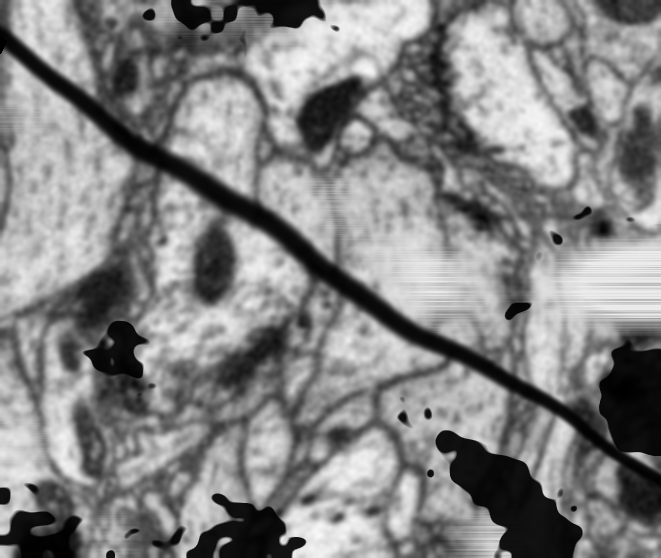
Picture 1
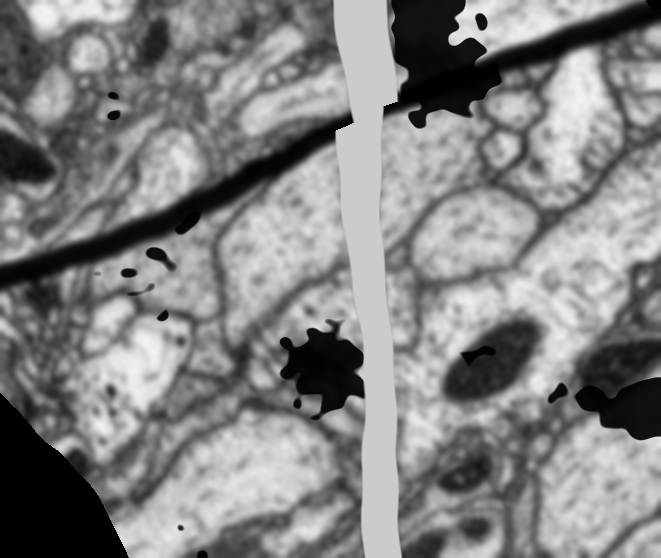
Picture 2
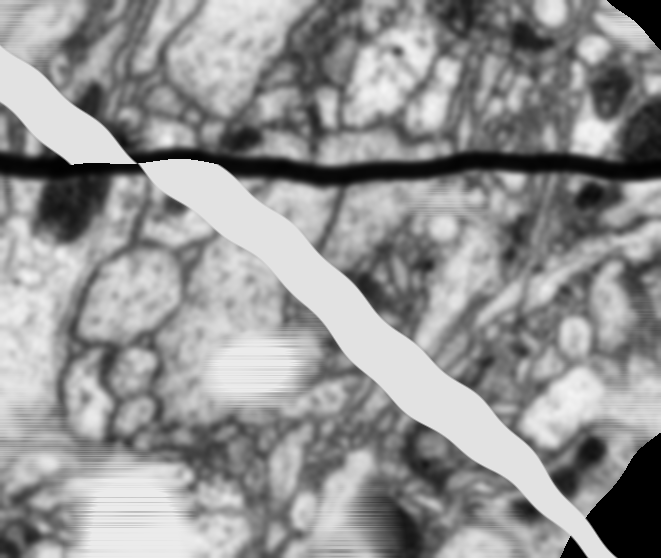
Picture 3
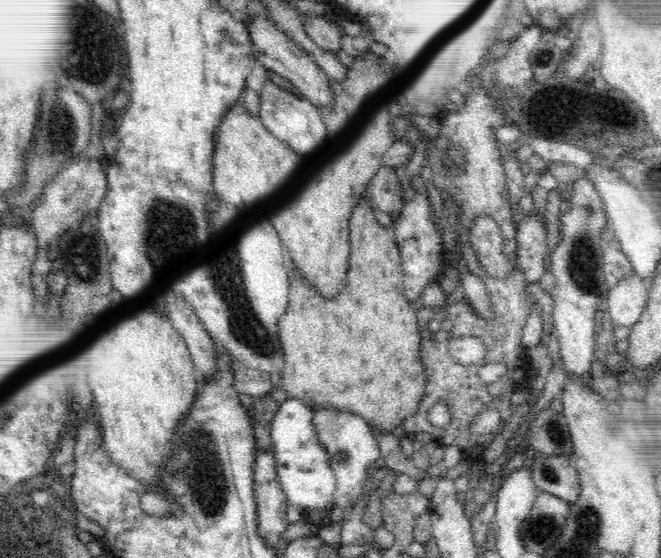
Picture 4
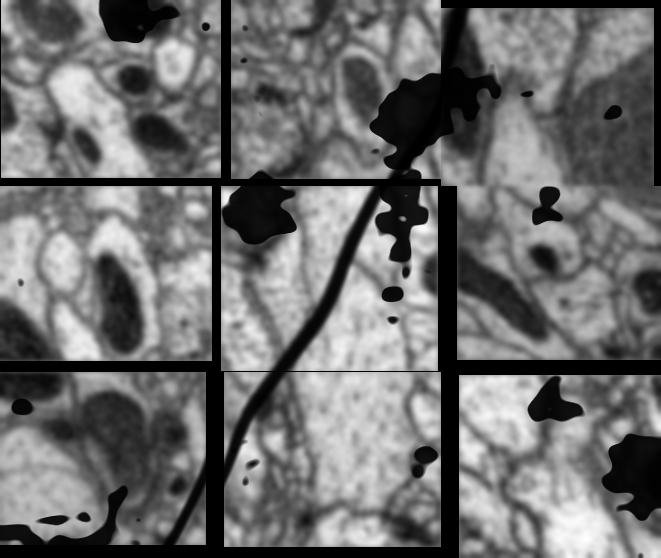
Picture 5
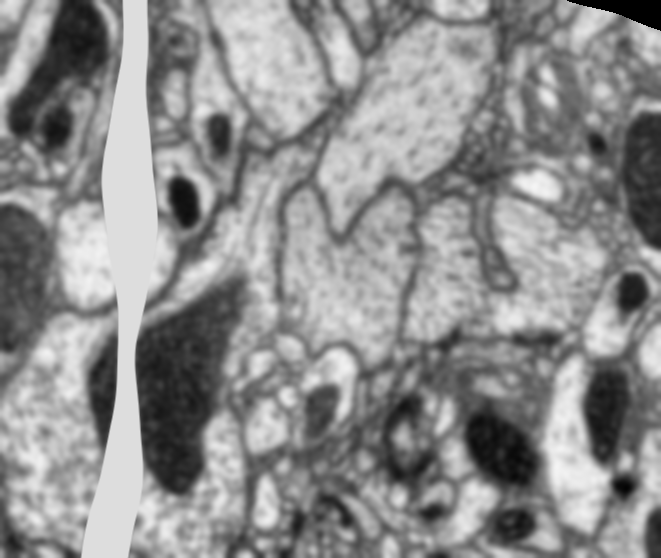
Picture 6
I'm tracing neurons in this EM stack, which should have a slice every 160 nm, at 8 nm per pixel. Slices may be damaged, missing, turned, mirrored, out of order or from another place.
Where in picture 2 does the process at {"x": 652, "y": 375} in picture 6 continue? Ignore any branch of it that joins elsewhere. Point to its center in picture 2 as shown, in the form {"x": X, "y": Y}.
{"x": 87, "y": 54}

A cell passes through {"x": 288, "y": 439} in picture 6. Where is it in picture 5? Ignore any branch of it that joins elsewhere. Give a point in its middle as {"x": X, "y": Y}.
{"x": 418, "y": 63}

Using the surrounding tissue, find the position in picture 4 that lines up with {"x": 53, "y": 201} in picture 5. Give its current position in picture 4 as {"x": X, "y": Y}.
{"x": 635, "y": 334}

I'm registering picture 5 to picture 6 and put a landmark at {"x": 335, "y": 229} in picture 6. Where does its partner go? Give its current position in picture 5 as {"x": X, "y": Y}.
{"x": 361, "y": 297}

